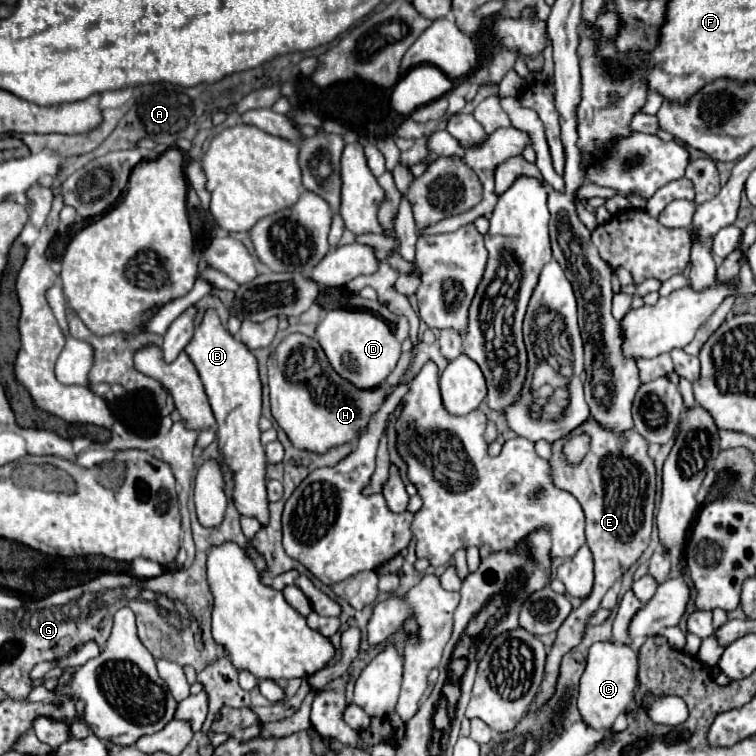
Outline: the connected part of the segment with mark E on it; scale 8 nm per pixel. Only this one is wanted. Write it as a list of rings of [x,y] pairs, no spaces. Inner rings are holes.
[[[590,419],[588,423],[584,423],[582,427],[575,429],[567,437],[556,441],[556,443],[552,443],[552,451],[554,451],[554,453],[552,453],[552,457],[550,457],[550,465],[552,465],[554,483],[556,483],[556,487],[560,487],[560,489],[572,493],[572,495],[580,501],[580,505],[582,505],[582,509],[584,509],[584,513],[586,513],[586,543],[588,543],[588,547],[590,547],[590,551],[592,551],[592,555],[594,555],[594,565],[596,565],[594,573],[596,573],[596,579],[594,579],[594,589],[592,589],[592,593],[586,597],[586,601],[584,601],[578,609],[574,609],[574,611],[568,615],[566,623],[562,623],[562,627],[558,629],[556,641],[554,641],[554,645],[552,645],[548,657],[546,657],[546,677],[544,677],[544,681],[542,681],[542,691],[540,691],[540,693],[536,695],[536,699],[532,701],[530,711],[538,711],[540,707],[544,707],[544,705],[550,701],[550,697],[556,693],[556,683],[558,683],[558,677],[560,677],[560,661],[562,661],[562,657],[564,657],[570,649],[574,649],[574,647],[584,639],[586,625],[588,625],[590,617],[600,609],[600,601],[602,601],[604,593],[606,593],[614,583],[620,583],[620,581],[622,581],[622,577],[624,577],[624,573],[628,571],[628,567],[632,567],[632,565],[640,559],[642,551],[644,551],[644,549],[648,547],[648,543],[650,543],[652,519],[654,519],[654,495],[656,495],[656,469],[654,469],[654,463],[652,463],[652,459],[648,457],[646,449],[648,449],[648,443],[646,443],[634,429],[632,429],[632,431],[626,431],[626,435],[614,435],[612,431],[606,431],[606,429],[598,427],[598,423],[594,423],[592,419]],[[578,434],[588,435],[588,437],[590,437],[590,449],[588,449],[588,453],[586,453],[586,457],[582,459],[580,465],[570,465],[570,463],[564,459],[562,447],[564,447],[564,443],[567,442],[568,437],[573,437],[573,435]]]

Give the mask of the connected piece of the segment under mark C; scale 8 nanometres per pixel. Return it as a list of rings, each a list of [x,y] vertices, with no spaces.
[[[594,643],[590,647],[588,665],[580,679],[578,709],[586,725],[592,729],[612,729],[620,713],[628,713],[634,705],[634,691],[638,687],[638,655],[628,645]]]

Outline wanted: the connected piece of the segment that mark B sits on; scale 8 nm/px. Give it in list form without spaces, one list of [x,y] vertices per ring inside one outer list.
[[[206,309],[200,325],[194,329],[192,341],[186,345],[186,355],[196,365],[206,395],[210,399],[214,417],[218,421],[218,445],[226,463],[236,473],[234,503],[242,515],[254,515],[262,525],[268,523],[266,501],[266,457],[260,443],[260,407],[262,407],[262,383],[258,375],[258,361],[254,353],[236,339],[220,321],[214,309]]]

